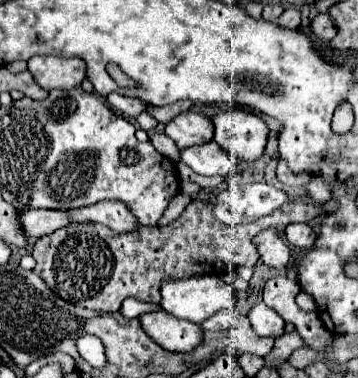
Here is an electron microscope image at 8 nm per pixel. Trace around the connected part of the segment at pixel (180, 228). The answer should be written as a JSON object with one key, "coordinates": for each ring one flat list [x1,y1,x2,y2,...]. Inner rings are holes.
{"coordinates":[[193,200,185,212,171,224,167,226,139,226,135,232,131,234,117,234,111,228,103,226,103,224,91,224,91,222,81,222,81,224,69,224,65,228,55,230,49,236,41,236,37,240,37,244,33,246,33,258,37,260,35,272,37,276,41,276,47,286,59,296,65,298,65,302,73,302,81,308,89,308,89,310,97,310,97,312,117,312,123,304,125,298,137,298,141,302,159,302,161,298,161,284,167,278,189,278,195,274,231,274,237,266,255,266,255,262,259,260,257,254,257,246,253,246,253,238,257,236,257,232,267,230,267,228,275,228,279,234,285,230,285,226,293,224,293,222,311,222,315,218,325,218,327,214,333,214,333,210,337,210,337,200,329,200,321,206,317,204,309,204,309,202,289,202,287,206,281,206,277,210,273,210,271,214,259,218,257,222,251,224,241,224,237,226,237,230,223,226,221,222,217,222,217,218,213,216,213,206,201,200]]}

